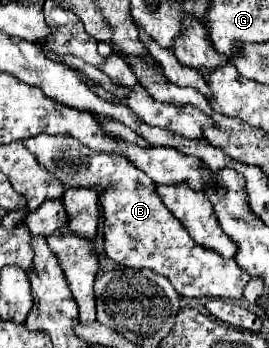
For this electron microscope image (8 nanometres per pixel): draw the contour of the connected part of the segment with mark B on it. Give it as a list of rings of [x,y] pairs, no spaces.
[[[39,134],[31,140],[25,140],[23,144],[65,186],[101,186],[105,190],[99,200],[105,212],[105,254],[111,260],[129,268],[149,268],[155,274],[169,278],[169,282],[181,296],[213,296],[237,300],[243,296],[243,288],[251,276],[247,276],[247,272],[243,272],[243,268],[239,268],[233,258],[225,260],[217,252],[211,252],[211,248],[195,244],[187,228],[183,228],[183,224],[179,224],[179,220],[175,220],[175,216],[163,206],[149,176],[135,168],[125,156],[91,152],[71,136]]]

